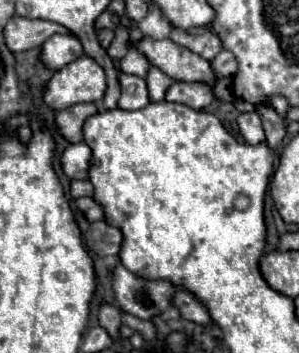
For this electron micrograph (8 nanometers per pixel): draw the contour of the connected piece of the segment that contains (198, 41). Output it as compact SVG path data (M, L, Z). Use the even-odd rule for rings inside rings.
M171 27L169 39L183 47L189 47L191 51L195 51L197 55L201 55L207 61L213 59L221 51L221 41L207 29L199 29L195 33L191 33L191 31L183 31L179 27Z

